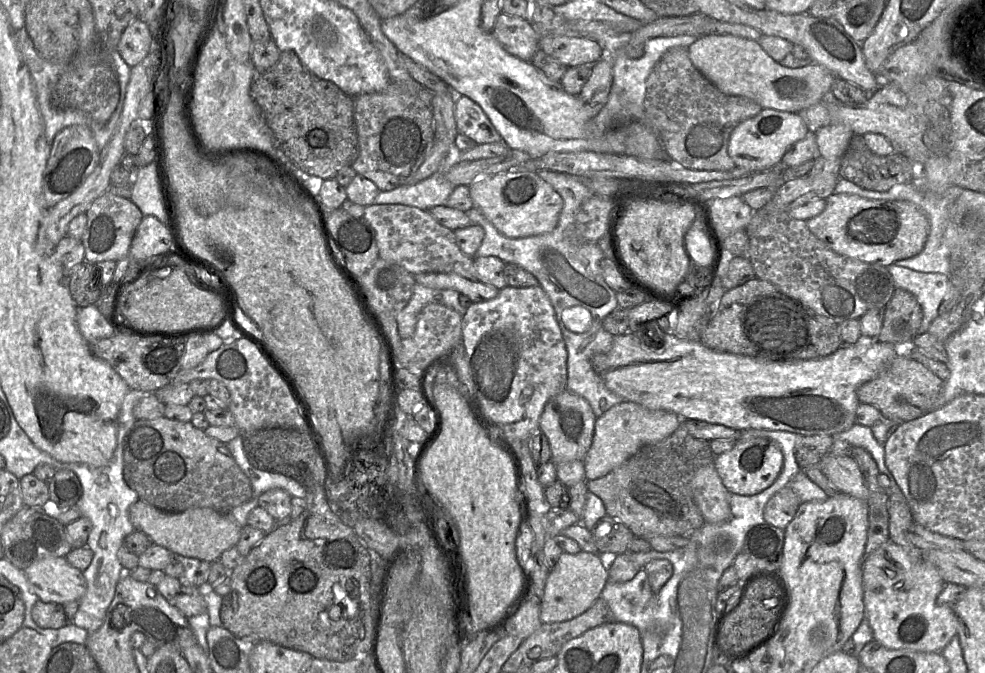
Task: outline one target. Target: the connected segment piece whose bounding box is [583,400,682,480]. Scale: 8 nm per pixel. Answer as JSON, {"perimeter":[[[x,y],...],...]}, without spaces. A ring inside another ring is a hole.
{"perimeter":[[[622,400],[596,418],[592,443],[583,458],[587,480],[605,476],[641,447],[670,436],[681,424],[682,419],[672,412],[650,410],[635,402]]]}

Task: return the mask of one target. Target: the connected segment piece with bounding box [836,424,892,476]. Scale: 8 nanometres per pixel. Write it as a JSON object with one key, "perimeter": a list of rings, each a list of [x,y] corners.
{"perimeter":[[[854,424],[851,428],[836,435],[836,438],[849,443],[852,447],[862,447],[874,459],[878,470],[892,476],[885,463],[885,447],[880,444],[873,436],[872,428]]]}

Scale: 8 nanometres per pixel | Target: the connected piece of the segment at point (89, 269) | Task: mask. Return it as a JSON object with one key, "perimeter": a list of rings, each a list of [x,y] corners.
{"perimeter":[[[86,261],[77,265],[68,273],[69,290],[78,306],[95,305],[102,292],[102,282],[98,280],[95,264]]]}

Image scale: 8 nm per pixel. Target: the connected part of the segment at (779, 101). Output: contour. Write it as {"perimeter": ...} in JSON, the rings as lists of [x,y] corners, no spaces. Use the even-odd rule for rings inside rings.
{"perimeter":[[[704,35],[687,48],[693,66],[718,90],[731,96],[741,96],[753,100],[762,109],[775,109],[798,113],[822,101],[838,79],[825,67],[812,63],[800,68],[787,68],[773,60],[758,41],[733,35]]]}

